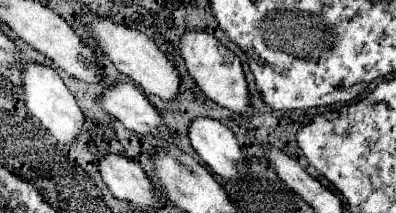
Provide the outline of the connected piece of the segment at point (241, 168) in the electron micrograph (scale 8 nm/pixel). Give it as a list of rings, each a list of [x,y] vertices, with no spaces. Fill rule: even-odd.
[[[196,118],[190,124],[190,142],[212,172],[226,180],[248,176],[248,160],[228,126],[212,118]]]

